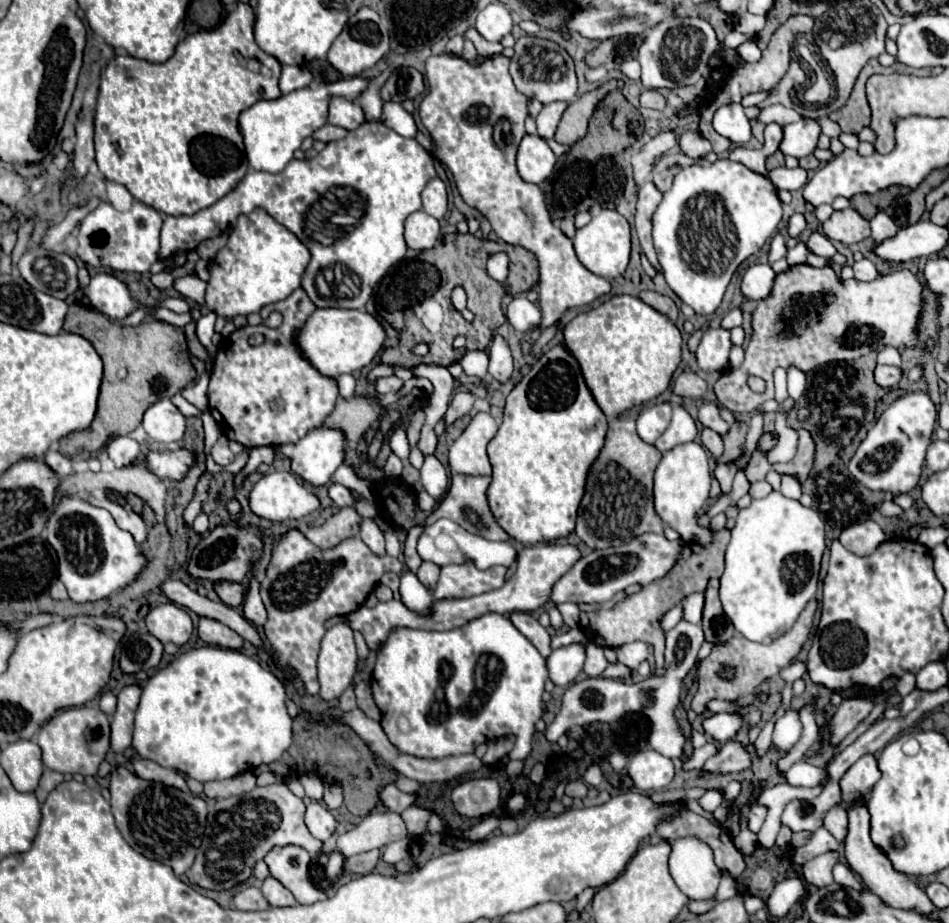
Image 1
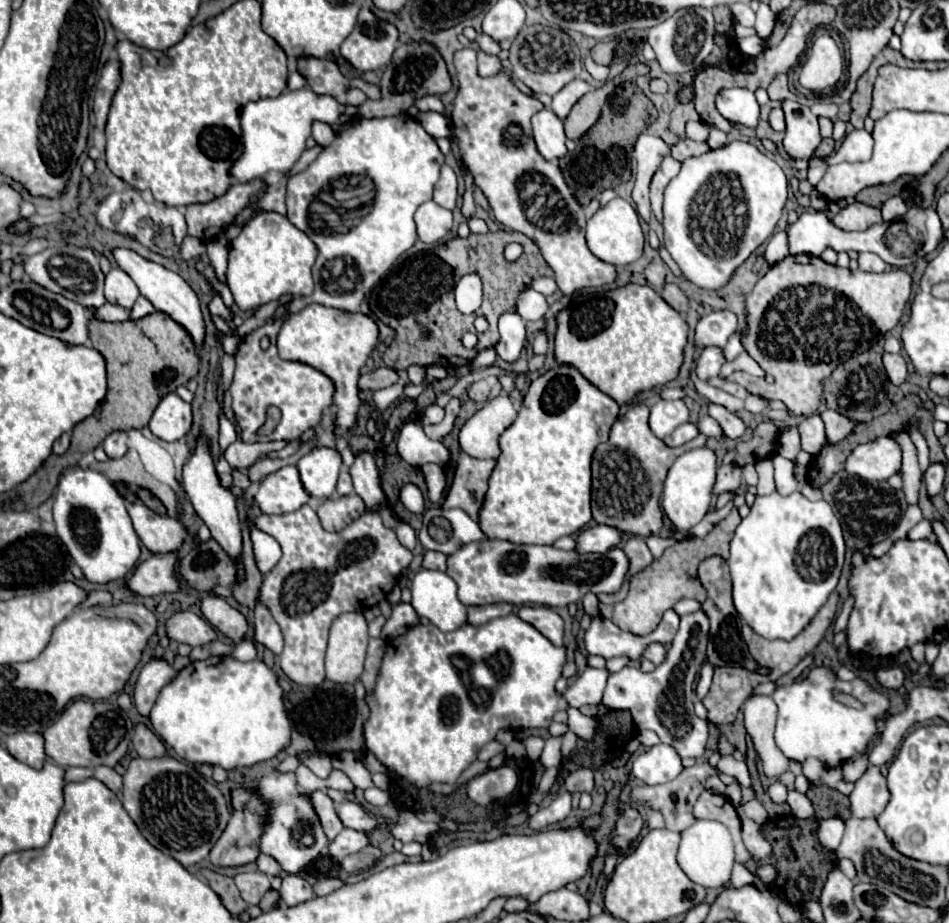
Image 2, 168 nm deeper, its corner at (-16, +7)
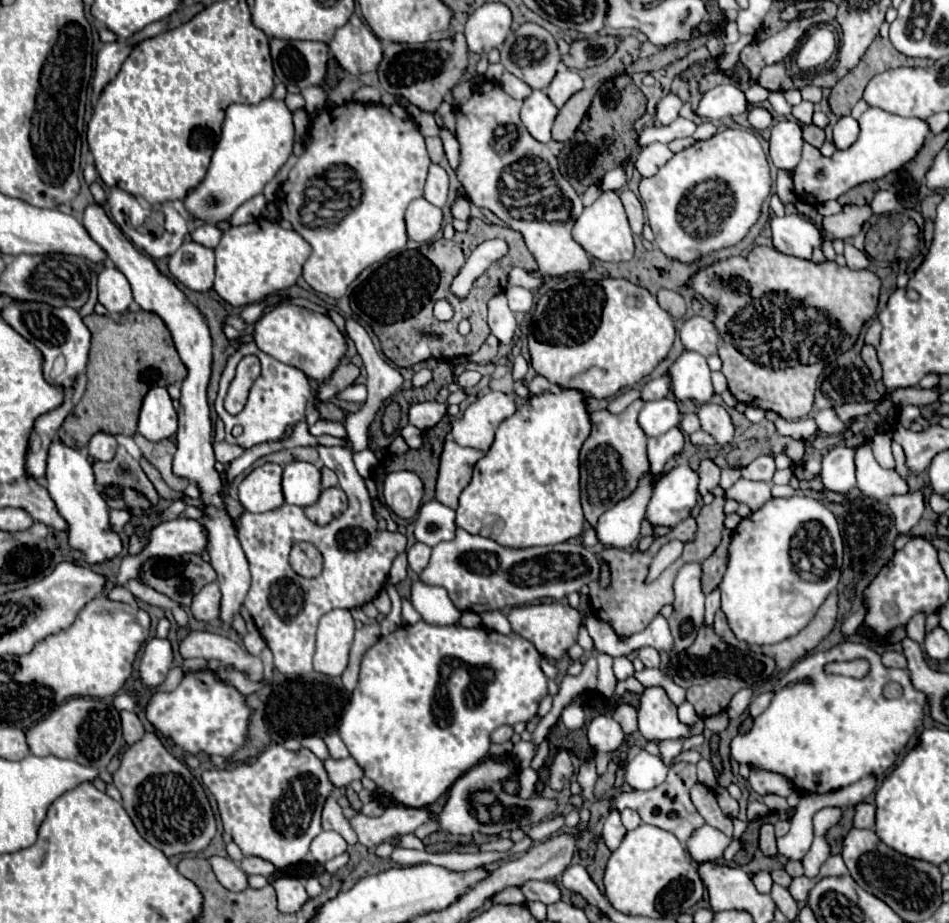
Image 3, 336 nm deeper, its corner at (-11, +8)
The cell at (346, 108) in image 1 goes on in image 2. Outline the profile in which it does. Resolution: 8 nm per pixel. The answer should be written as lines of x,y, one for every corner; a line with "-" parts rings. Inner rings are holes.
298,58
294,70
306,78
306,84
316,94
330,94
340,104
360,106
366,102
366,94
358,88
348,88
348,80
340,74
332,60
322,58

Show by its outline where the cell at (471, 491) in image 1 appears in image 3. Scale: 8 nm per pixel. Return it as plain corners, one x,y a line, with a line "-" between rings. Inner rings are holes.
451,437
445,441
445,449
441,455
439,479
437,479
437,501
457,509
461,491
471,483
473,467
483,457
483,451
469,449
457,445

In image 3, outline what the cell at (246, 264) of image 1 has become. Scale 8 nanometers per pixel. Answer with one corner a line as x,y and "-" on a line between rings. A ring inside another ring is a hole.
259,217
251,223
231,227
229,231
223,233
221,243
215,247
217,259
215,259
215,285
213,285
213,289
231,307
245,307
251,303
259,303
259,301
271,297
273,293
279,293
279,291
295,285
297,279
301,277
301,267
309,255
311,255
311,245
307,245
307,241
299,233
295,233
293,229
283,229
281,225
277,225
265,217

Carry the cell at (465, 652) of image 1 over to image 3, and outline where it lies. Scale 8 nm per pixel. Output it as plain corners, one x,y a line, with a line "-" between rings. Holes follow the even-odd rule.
419,621
415,625
399,627
391,635
381,637
365,653
363,663
361,663
361,675
369,675
369,679
361,685
357,683
355,691
351,694
351,698
345,707
345,715
343,715
341,725
339,725
339,735
345,741
345,745
349,747
349,753
357,759
357,763
365,771
365,777
373,779
381,789
391,793
405,807
427,807
427,805
435,803
461,775
465,775
473,765
477,765
487,755
487,749
491,745
491,741
489,741
491,731
495,731
501,725
527,723
537,715
539,701
547,695
547,677
541,671
541,661
543,661
543,655
535,649
535,645
531,641
527,641
519,633
503,635
503,633
497,633
497,631
489,631
485,627
467,629
467,627
461,627
461,625
435,627
435,625
427,625
425,621

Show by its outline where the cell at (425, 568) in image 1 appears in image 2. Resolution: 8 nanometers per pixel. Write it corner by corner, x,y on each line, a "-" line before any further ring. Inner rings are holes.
426,550
426,552
424,552
424,560
422,560
422,568
444,572
444,570
446,570
446,556
444,556
442,552

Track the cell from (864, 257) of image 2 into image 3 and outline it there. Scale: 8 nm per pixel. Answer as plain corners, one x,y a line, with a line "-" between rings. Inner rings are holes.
849,241
845,243
845,259
847,259
849,269
869,269
871,267
869,257
863,251
855,249

